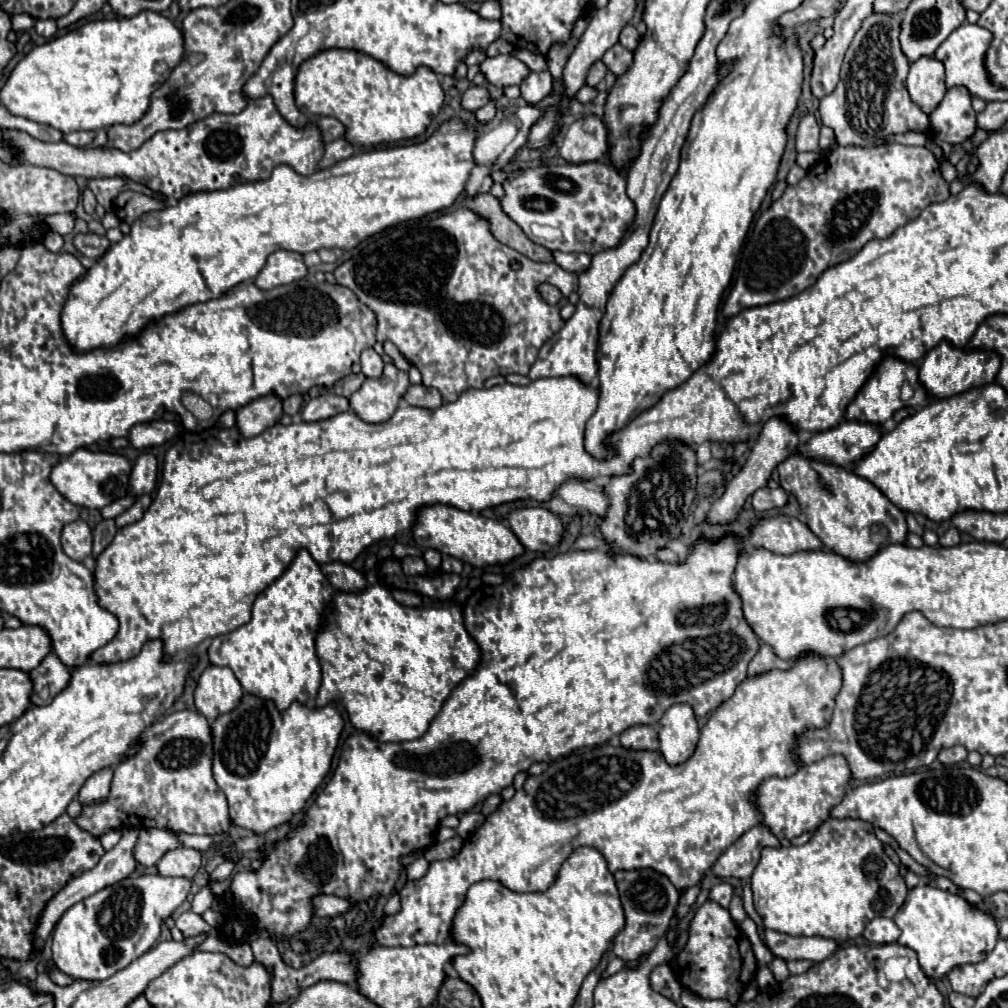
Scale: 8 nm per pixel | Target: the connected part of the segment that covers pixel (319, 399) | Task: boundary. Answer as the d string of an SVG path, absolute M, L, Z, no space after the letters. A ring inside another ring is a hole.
M324 394L324 396L316 396L316 398L310 398L302 410L300 410L300 416L304 422L320 422L320 420L326 420L330 416L336 416L340 412L346 412L350 406L348 406L348 398L342 398L342 396L334 396L334 394Z

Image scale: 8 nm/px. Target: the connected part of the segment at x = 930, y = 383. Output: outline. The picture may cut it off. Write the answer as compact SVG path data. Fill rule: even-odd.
M942 342L924 356L918 374L920 374L920 384L926 388L926 392L932 398L944 400L944 398L964 394L972 388L982 388L984 384L992 384L998 374L998 368L1000 368L1000 356L994 352L960 350L950 346L948 342Z

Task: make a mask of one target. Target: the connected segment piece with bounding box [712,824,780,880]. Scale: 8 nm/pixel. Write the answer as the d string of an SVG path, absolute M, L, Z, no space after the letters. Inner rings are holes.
M756 824L744 836L740 836L722 856L714 862L712 874L716 878L740 878L750 880L758 860L760 860L760 836L762 848L780 848L780 842L764 824Z

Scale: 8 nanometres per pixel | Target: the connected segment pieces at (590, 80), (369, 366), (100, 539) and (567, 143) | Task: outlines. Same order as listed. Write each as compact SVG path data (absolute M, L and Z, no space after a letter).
M598 60L598 62L594 62L594 66L590 68L590 72L588 72L588 78L586 78L586 84L588 86L596 86L602 78L604 78L604 74L606 74L608 70L606 70L606 66L604 66L604 62L602 60Z
M368 348L368 350L362 352L360 366L362 366L362 374L364 374L366 378L380 378L380 376L382 376L382 370L384 370L382 358L380 358L372 348Z
M102 520L94 528L94 552L92 552L94 560L100 556L100 552L104 552L104 548L108 548L108 544L114 540L114 536L116 536L114 520Z
M584 116L576 120L560 146L560 156L572 164L596 162L608 150L608 134L606 126L598 116Z

